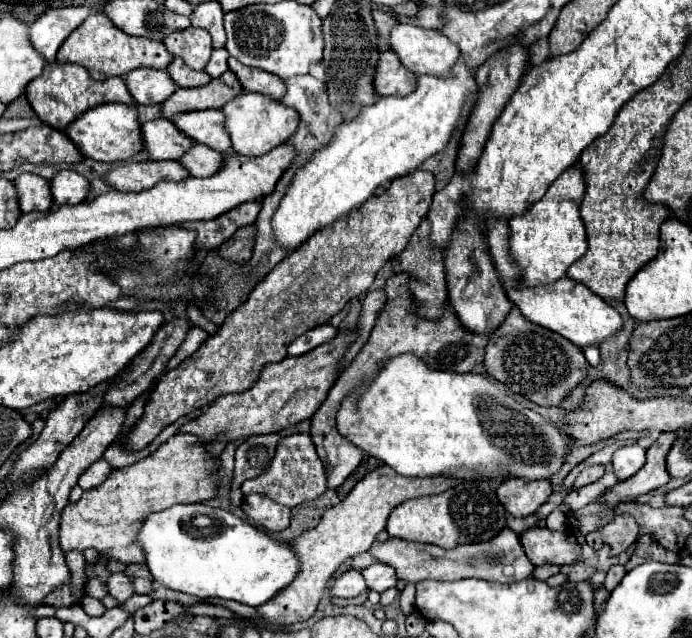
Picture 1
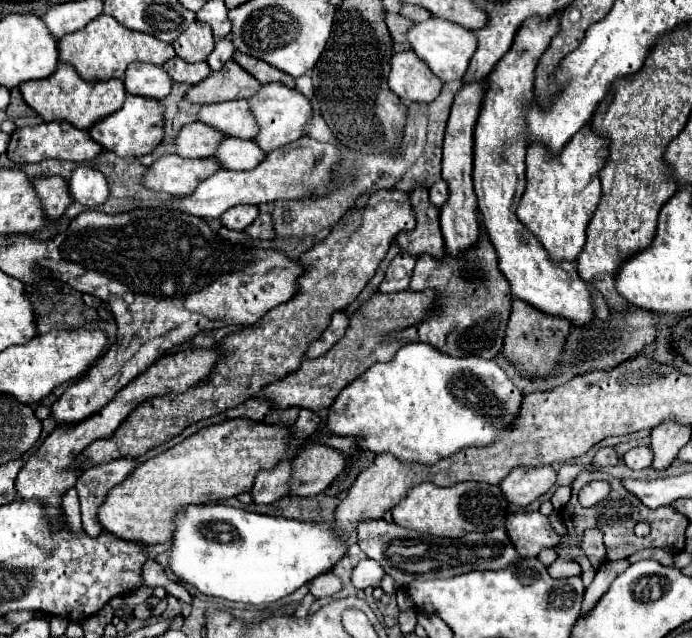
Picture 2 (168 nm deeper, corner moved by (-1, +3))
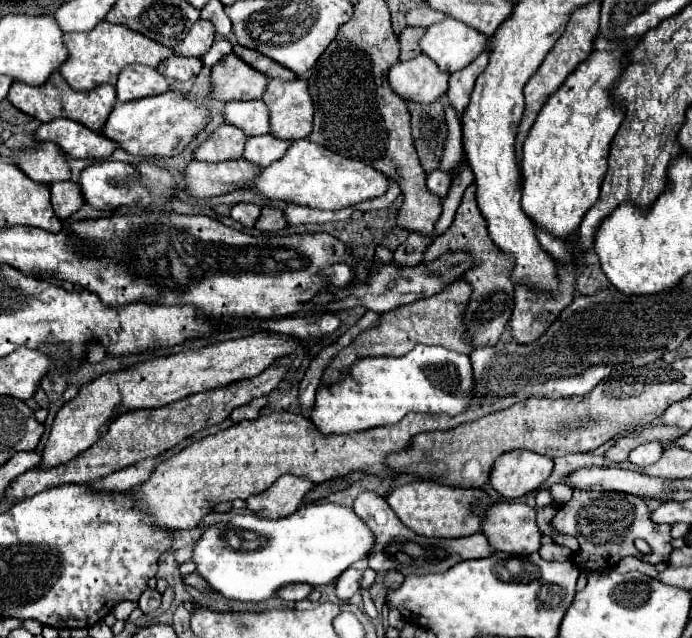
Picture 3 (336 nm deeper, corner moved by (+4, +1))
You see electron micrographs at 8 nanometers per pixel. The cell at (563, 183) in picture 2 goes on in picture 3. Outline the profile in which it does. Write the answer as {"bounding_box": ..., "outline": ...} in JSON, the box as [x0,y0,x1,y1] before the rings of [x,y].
{"bounding_box":[522,35,636,237],"outline":[[[596,35],[594,51],[544,103],[526,137],[522,157],[522,209],[554,237],[566,237],[576,231],[600,195],[608,165],[608,145],[624,119],[624,109],[612,105],[608,93],[612,93],[612,81],[620,77],[620,57],[632,45],[636,45],[636,39],[612,49],[604,37]]]}

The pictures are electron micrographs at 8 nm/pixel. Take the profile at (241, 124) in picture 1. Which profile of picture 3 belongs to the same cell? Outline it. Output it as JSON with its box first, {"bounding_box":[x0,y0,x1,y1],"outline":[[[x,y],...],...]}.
{"bounding_box":[264,79,312,139],"outline":[[[272,79],[264,103],[270,109],[272,135],[280,139],[304,139],[312,131],[312,97],[304,79]]]}

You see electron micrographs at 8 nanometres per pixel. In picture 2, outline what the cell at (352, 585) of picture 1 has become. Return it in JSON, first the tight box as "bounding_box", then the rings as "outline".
{"bounding_box":[309,571,341,597],"outline":[[[333,571],[323,573],[319,577],[315,577],[309,585],[309,591],[315,597],[333,597],[341,591],[341,577],[337,577]]]}

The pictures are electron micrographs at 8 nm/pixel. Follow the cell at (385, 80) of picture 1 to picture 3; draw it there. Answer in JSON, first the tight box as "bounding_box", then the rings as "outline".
{"bounding_box":[388,53,450,103],"outline":[[[424,53],[416,59],[396,63],[388,73],[392,89],[400,97],[418,103],[432,103],[440,99],[448,91],[448,79],[450,75],[440,71],[440,67]]]}

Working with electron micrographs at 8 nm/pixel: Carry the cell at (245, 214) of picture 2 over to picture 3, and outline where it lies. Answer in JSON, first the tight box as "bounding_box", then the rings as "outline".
{"bounding_box":[232,203,260,227],"outline":[[[236,203],[232,207],[232,219],[240,221],[244,227],[254,227],[258,215],[260,215],[260,207],[254,203]]]}

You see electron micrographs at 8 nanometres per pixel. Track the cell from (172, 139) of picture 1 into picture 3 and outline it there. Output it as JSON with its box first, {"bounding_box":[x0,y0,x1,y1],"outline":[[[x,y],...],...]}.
{"bounding_box":[196,125,248,163],"outline":[[[222,125],[220,129],[214,131],[214,135],[204,141],[196,153],[196,161],[210,161],[210,163],[220,163],[220,161],[232,161],[240,159],[244,153],[244,141],[248,137],[242,133],[242,129],[236,129],[234,125]]]}

